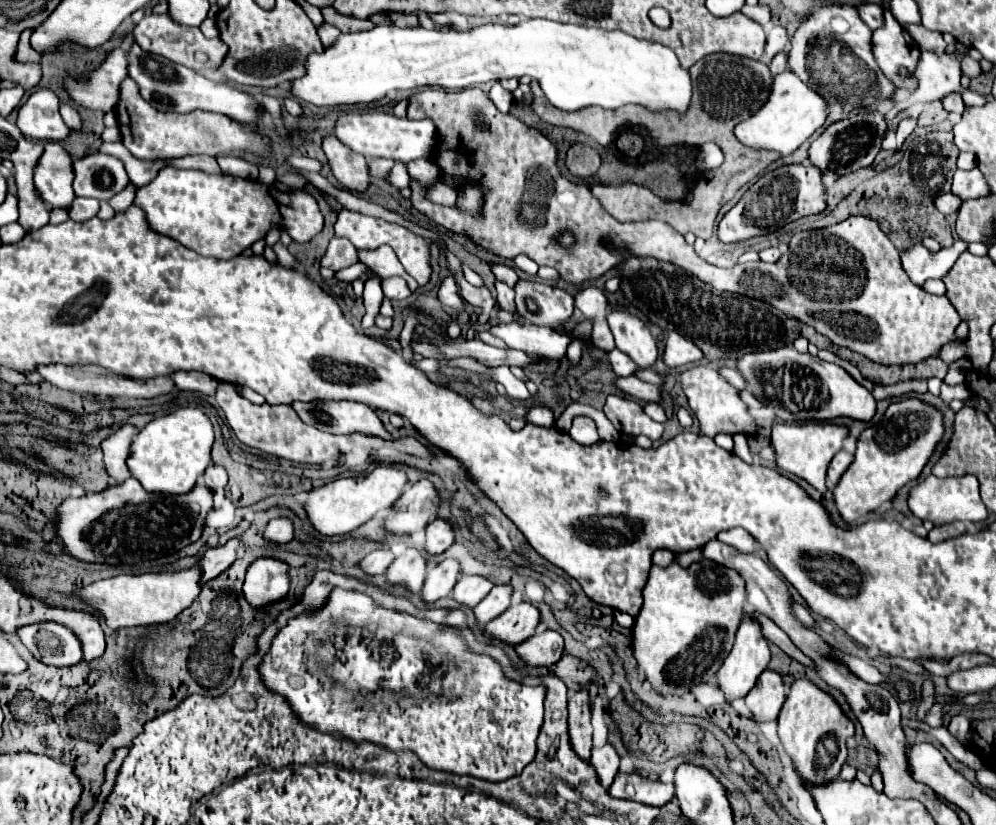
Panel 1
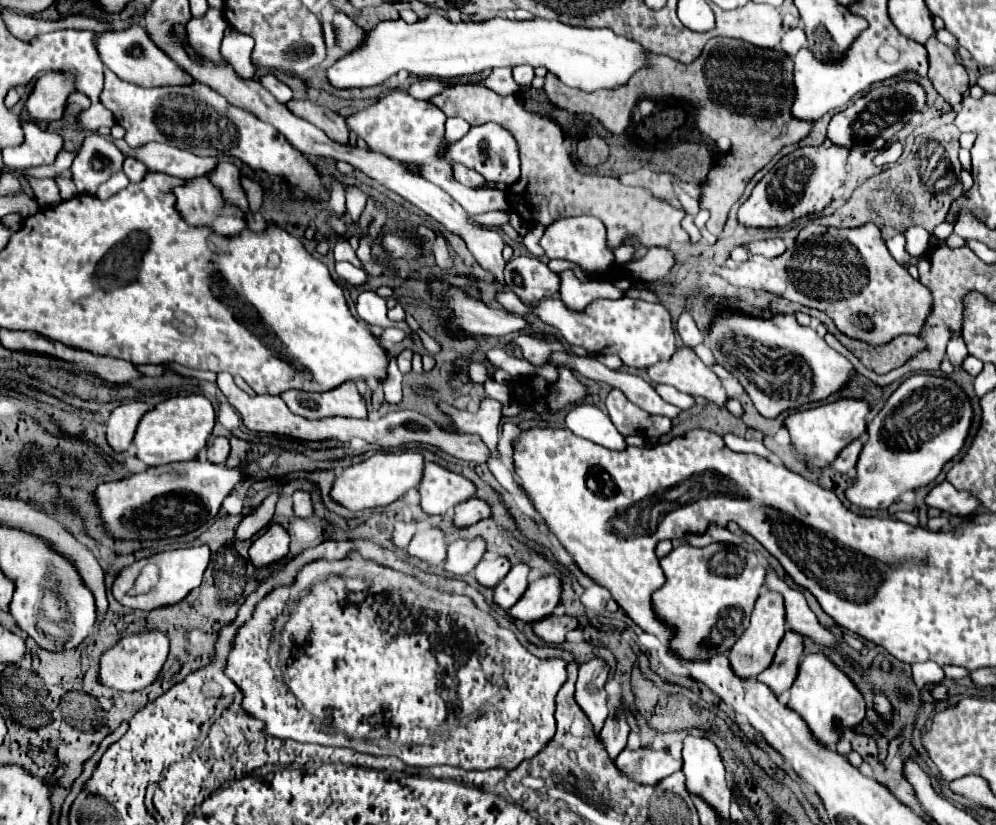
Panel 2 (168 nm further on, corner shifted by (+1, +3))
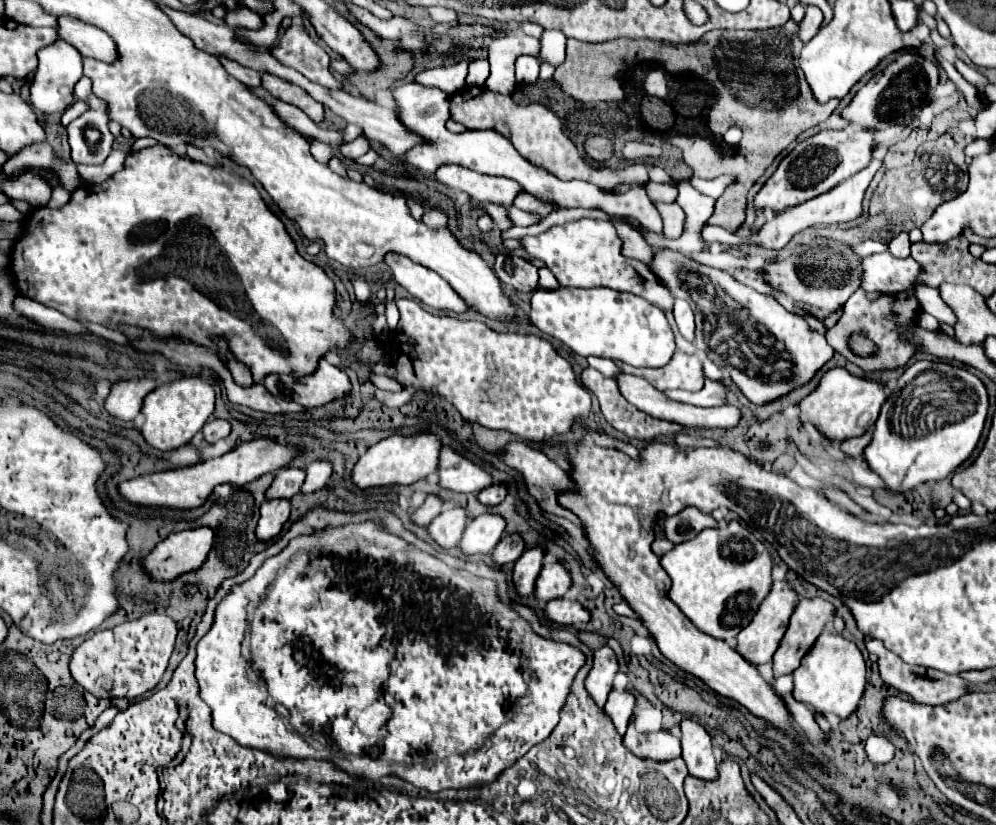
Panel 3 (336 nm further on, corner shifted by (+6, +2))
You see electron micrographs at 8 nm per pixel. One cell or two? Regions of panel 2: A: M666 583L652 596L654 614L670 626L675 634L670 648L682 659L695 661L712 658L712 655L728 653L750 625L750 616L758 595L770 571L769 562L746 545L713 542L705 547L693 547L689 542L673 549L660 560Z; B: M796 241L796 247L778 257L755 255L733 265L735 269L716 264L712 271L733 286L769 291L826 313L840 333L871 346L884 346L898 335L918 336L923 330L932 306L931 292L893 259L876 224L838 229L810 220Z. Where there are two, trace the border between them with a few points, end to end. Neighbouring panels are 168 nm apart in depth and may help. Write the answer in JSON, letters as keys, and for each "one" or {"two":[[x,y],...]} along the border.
{"A":"one","B":"one"}

